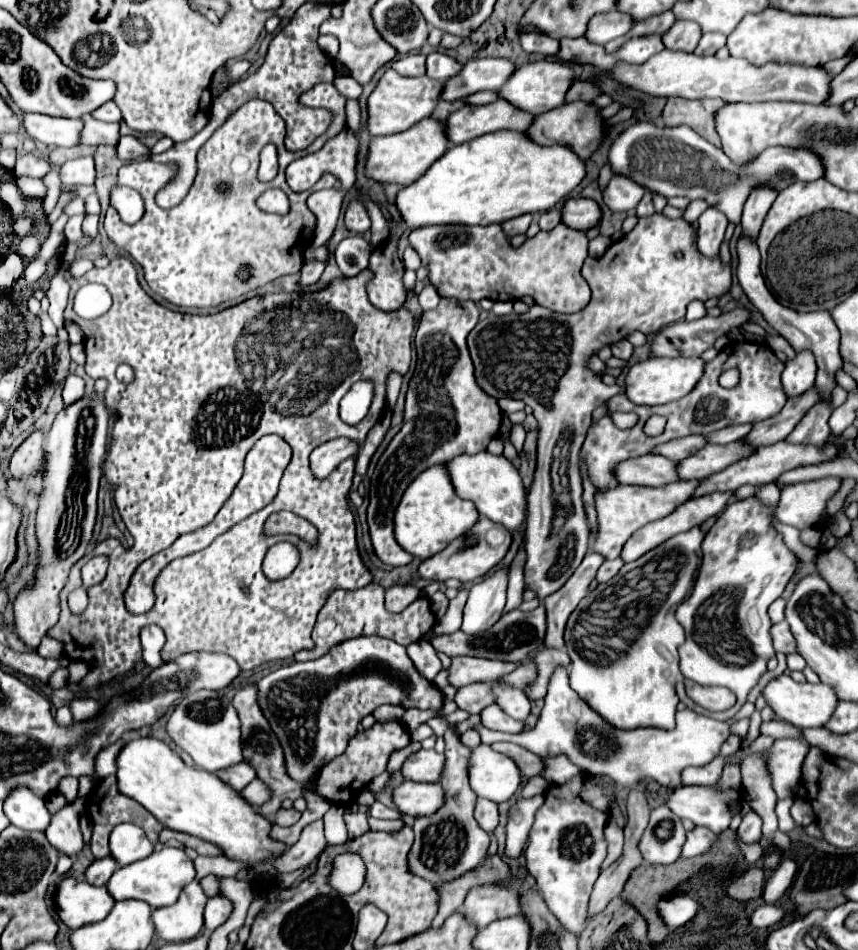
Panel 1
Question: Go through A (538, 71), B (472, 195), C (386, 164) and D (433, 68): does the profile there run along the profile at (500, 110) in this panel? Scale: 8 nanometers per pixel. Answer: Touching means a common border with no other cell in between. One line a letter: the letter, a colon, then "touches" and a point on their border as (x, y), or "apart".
A: touches (515, 106)
B: touches (485, 134)
C: touches (445, 134)
D: apart

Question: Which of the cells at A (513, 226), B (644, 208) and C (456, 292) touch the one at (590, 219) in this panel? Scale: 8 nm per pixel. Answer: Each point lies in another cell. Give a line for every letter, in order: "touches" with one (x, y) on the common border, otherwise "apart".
A: apart
B: apart
C: touches (572, 228)

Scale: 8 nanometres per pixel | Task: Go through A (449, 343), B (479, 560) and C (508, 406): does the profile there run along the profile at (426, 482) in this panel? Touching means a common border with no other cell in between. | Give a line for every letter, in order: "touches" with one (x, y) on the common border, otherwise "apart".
A: touches (399, 502)
B: touches (452, 540)
C: apart

